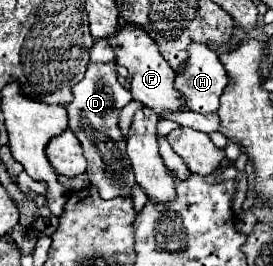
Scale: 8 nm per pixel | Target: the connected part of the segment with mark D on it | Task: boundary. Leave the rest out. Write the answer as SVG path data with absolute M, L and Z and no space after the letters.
M89 64L85 78L73 86L75 100L67 106L69 112L69 130L79 138L83 146L83 156L87 160L87 176L89 184L99 190L103 200L111 200L117 196L131 196L135 186L135 176L129 164L129 156L125 152L125 140L117 126L119 112L123 106L131 102L131 92L117 82L115 64Z

